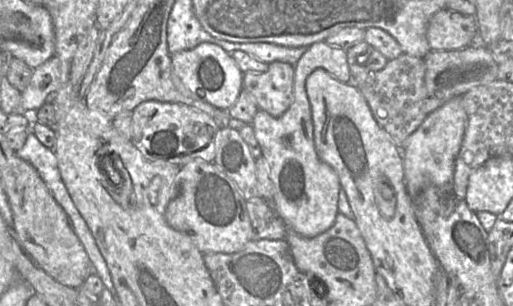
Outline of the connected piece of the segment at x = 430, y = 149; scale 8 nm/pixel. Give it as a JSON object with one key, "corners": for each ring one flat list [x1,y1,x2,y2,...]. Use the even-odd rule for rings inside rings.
{"corners":[[457,96,428,114,422,124,408,137,402,151,404,184,411,199,430,184,441,188,451,188,455,161,466,126,467,114,462,106,461,96]]}

